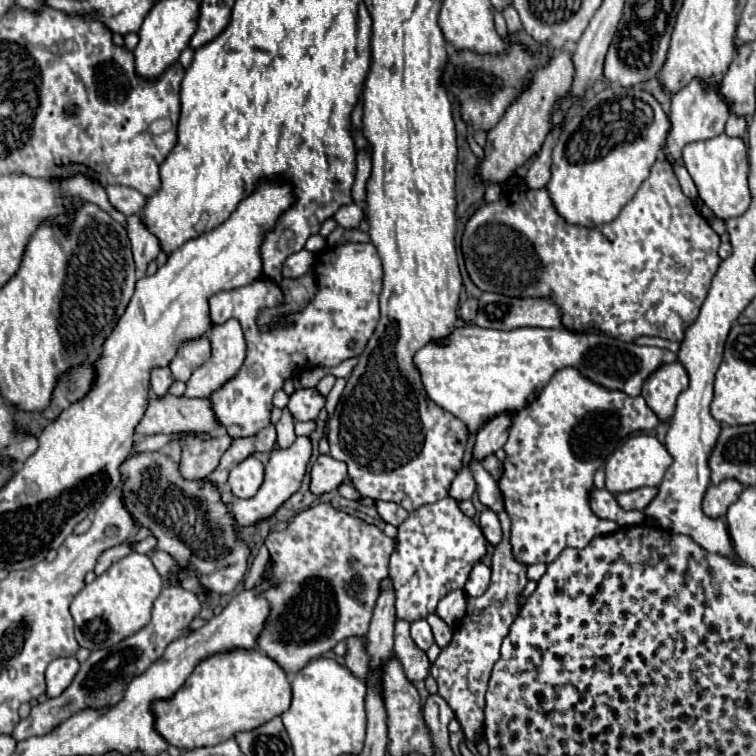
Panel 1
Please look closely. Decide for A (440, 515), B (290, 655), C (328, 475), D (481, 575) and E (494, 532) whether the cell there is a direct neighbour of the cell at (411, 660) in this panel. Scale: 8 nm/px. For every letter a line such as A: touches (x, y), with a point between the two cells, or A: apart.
A: touches (404, 619)
B: apart
C: apart
D: apart
E: apart

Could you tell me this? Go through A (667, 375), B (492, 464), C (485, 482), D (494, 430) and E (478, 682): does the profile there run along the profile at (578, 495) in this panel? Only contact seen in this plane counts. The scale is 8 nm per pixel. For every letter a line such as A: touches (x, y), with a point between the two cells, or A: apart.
A: touches (650, 408)
B: touches (502, 472)
C: touches (502, 495)
D: touches (508, 431)
E: touches (514, 555)

